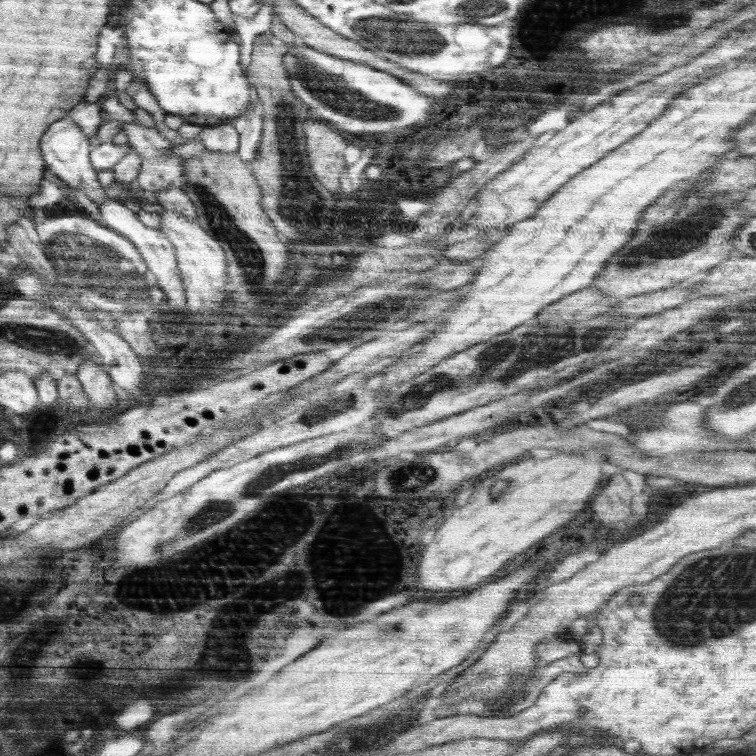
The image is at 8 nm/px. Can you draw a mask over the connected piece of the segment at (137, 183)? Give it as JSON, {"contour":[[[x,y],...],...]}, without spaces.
{"contour":[[[138,123],[123,124],[124,127],[120,132],[124,132],[125,136],[128,136],[129,144],[141,157],[140,173],[135,178],[133,188],[145,193],[156,193],[168,188],[183,191],[187,184],[186,177],[183,176],[185,171],[183,167],[189,158],[171,154],[175,146],[180,145],[175,145],[174,141],[161,136],[155,128],[145,128]]]}

